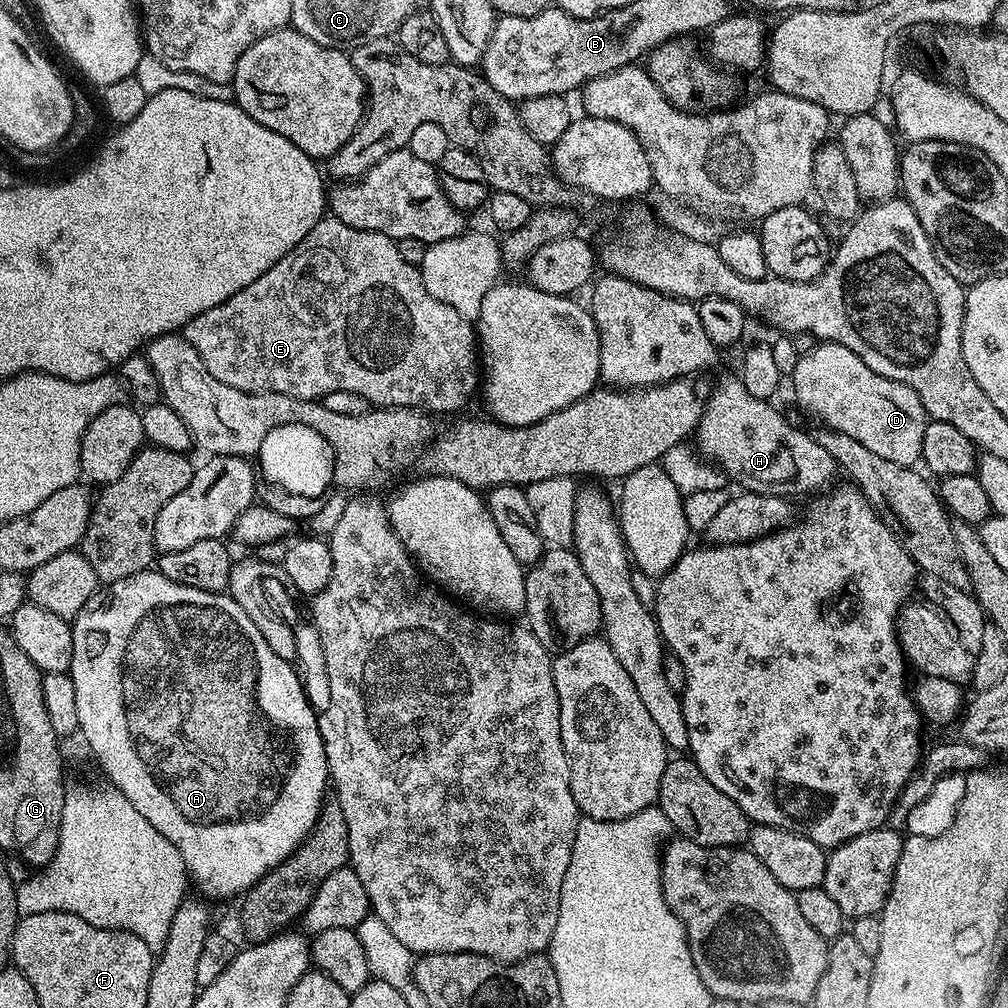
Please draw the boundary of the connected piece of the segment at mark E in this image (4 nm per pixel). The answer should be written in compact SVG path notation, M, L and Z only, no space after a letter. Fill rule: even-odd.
M335 218L320 220L262 278L254 278L246 290L238 290L226 302L198 314L182 329L182 334L198 350L206 370L218 378L218 382L226 382L226 386L234 386L243 392L277 392L293 396L299 400L323 401L326 394L334 394L334 390L346 390L350 394L358 394L366 398L366 402L376 410L386 408L415 408L428 414L436 412L456 412L468 404L468 399L478 392L478 332L473 321L468 320L458 310L446 306L446 302L438 302L430 290L422 282L419 267L410 262L405 262L402 254L398 254L396 241L391 240L386 234L358 230L354 226L346 226L346 222Z

